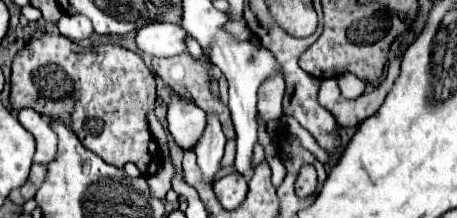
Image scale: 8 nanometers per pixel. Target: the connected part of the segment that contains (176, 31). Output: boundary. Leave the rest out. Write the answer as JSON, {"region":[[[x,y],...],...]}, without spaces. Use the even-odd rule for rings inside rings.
{"region":[[[154,22],[136,32],[136,46],[152,58],[170,58],[186,50],[186,32],[168,22]]]}

